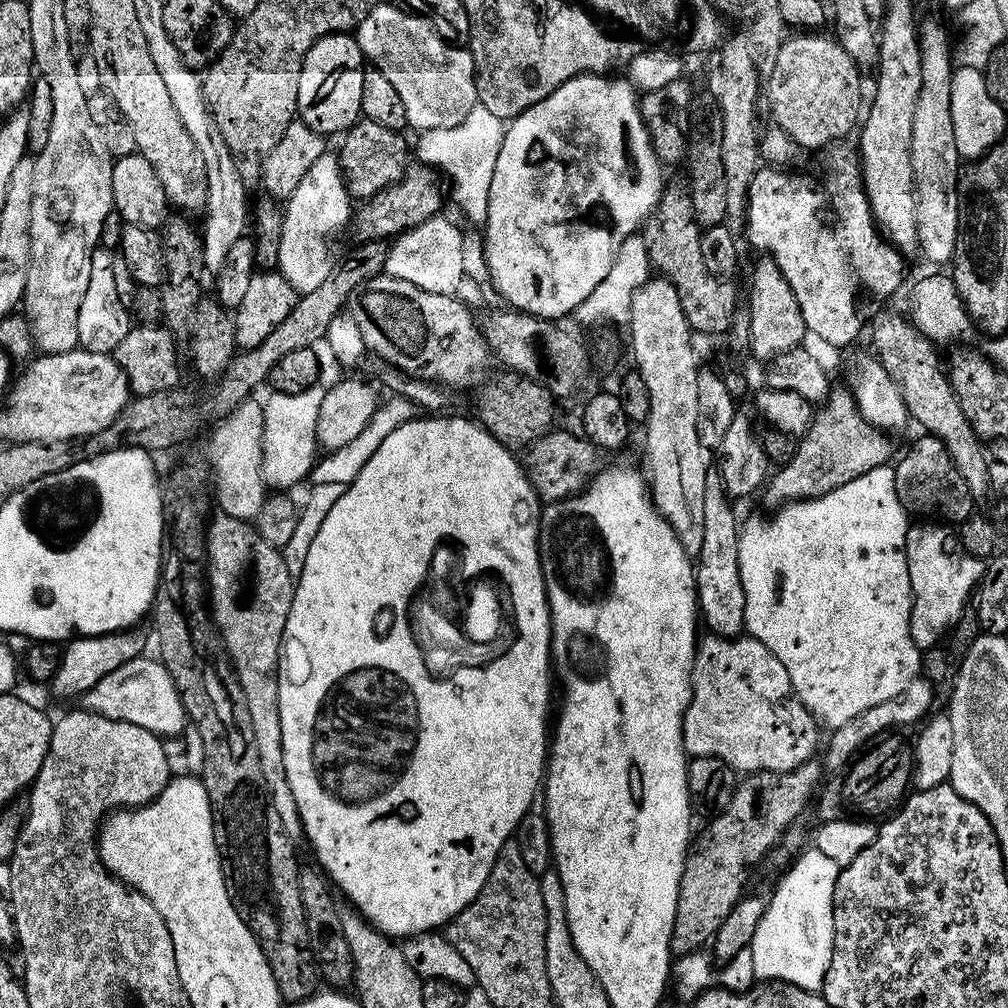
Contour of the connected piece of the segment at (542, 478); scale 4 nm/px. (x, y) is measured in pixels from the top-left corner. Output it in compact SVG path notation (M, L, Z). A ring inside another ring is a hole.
M551 430L528 445L522 456L522 467L541 501L551 502L585 491L593 477L601 471L600 456L601 449L583 435Z

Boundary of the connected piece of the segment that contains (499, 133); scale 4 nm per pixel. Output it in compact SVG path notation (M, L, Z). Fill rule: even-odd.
M477 102L458 126L425 128L417 133L416 144L414 140L417 161L441 171L455 183L452 192L450 188L451 199L453 196L457 206L472 224L482 224L488 219L490 182L493 181L494 166L497 164L505 131L505 125L496 121L490 110Z

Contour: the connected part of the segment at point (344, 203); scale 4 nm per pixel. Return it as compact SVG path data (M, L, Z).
M326 152L310 166L294 194L284 206L282 238L279 240L278 267L299 295L310 293L325 282L336 265L332 258L330 240L352 218L352 199L344 184L339 157Z

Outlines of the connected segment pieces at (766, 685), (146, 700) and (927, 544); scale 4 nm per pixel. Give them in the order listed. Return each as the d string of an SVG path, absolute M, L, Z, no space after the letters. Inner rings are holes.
M747 634L735 638L705 635L697 643L696 657L692 663L692 697L684 715L684 751L689 757L716 756L723 764L740 774L754 772L792 772L800 764L813 759L816 743L820 736L816 733L818 721L806 705L796 696L786 674L786 666Z
M141 654L130 659L113 673L102 678L80 698L85 711L94 712L112 721L124 721L151 732L160 738L181 735L186 728L184 704L177 694L172 673L155 657Z
M924 522L921 528L909 527L906 538L906 558L912 587L910 634L921 650L935 648L955 628L966 611L964 603L973 595L972 587L981 583L986 564L971 556L960 544L951 527L940 522Z

